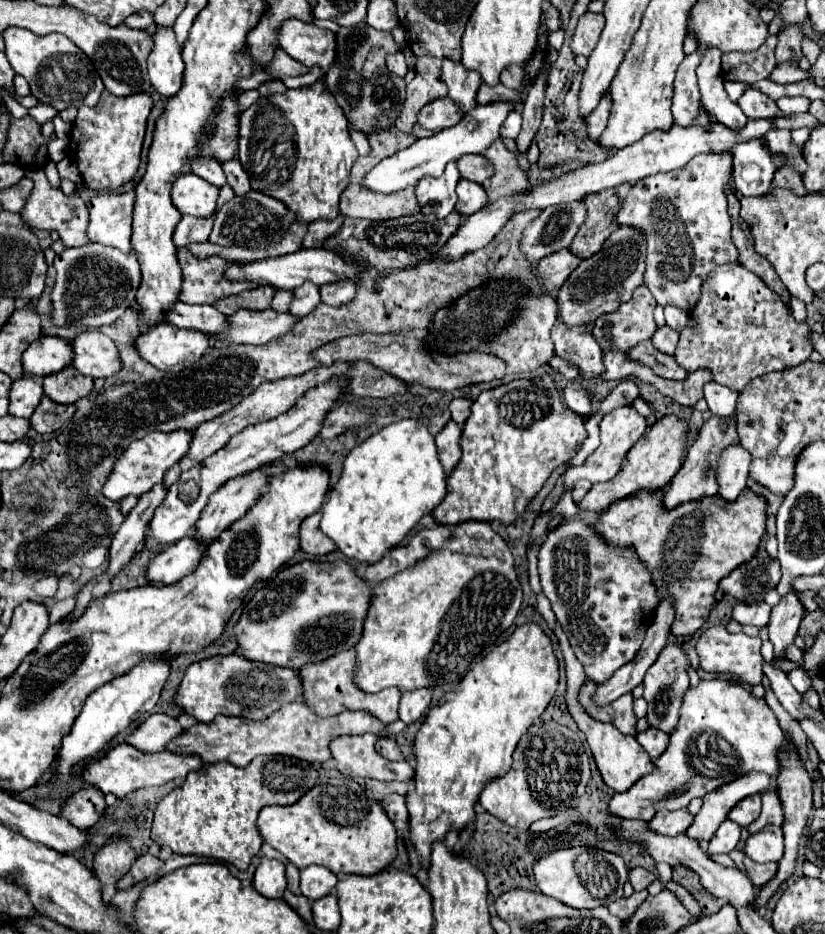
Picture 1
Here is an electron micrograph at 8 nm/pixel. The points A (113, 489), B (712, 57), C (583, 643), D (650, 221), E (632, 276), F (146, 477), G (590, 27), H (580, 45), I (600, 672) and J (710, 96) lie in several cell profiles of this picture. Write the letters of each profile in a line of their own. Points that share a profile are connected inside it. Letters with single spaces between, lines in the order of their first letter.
A F
B J
C I
D
E
G H

